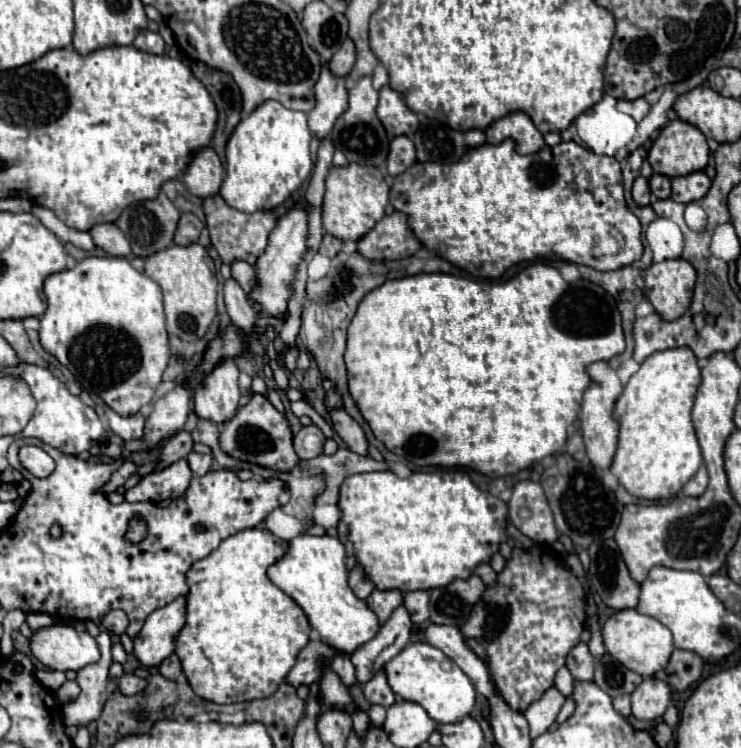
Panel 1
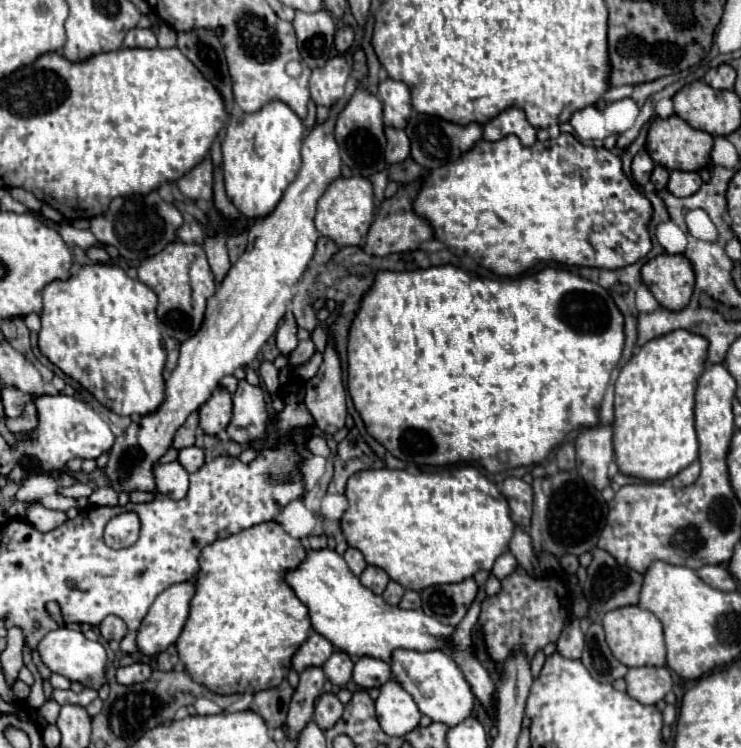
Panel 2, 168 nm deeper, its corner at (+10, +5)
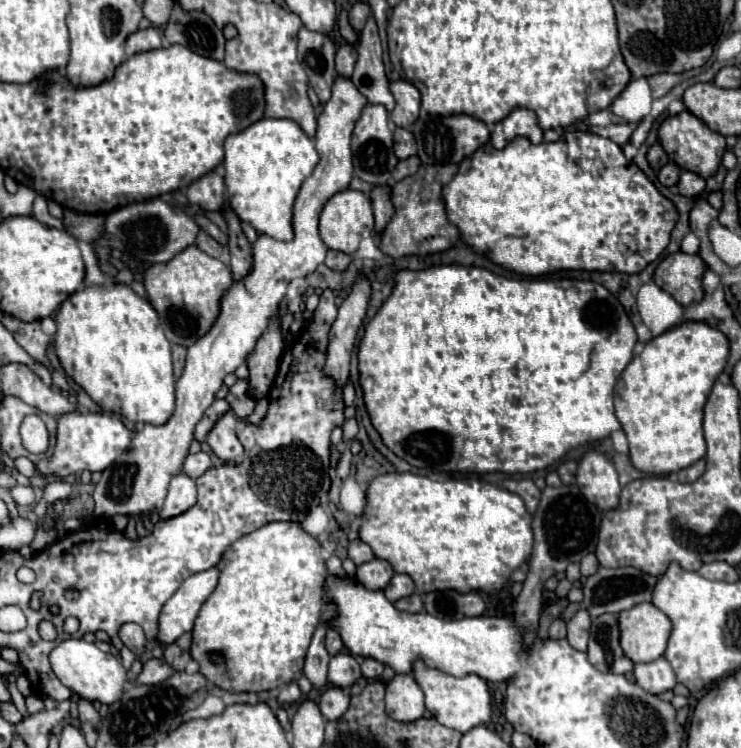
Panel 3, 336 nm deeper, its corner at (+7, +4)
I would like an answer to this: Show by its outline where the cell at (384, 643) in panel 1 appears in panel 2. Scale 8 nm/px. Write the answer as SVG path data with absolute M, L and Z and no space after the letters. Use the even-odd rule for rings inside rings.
M390 581L388 583L388 587L386 587L386 591L382 593L382 597L386 599L386 601L390 601L390 603L400 603L400 597L404 595L404 587L400 585L400 583L396 583L396 581Z

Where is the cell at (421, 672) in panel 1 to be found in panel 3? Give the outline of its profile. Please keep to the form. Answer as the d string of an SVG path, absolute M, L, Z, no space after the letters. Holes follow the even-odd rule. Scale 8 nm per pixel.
M415 662L411 674L413 674L415 682L419 682L419 688L425 694L427 710L431 712L431 716L439 724L453 728L453 730L459 730L459 732L467 732L473 726L479 726L479 724L485 724L491 720L493 696L489 694L487 682L481 680L479 676L475 676L475 674L467 674L463 678L449 676L449 674L439 672L439 670L427 668L425 662Z

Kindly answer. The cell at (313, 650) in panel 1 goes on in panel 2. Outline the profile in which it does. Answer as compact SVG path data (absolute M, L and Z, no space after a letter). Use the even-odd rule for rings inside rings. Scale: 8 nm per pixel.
M312 633L294 655L292 665L296 671L304 669L304 665L322 665L332 655L332 651L334 645L326 637L322 637L320 633Z

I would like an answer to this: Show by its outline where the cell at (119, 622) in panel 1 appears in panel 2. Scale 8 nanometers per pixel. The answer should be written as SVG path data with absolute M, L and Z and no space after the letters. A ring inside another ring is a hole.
M106 617L102 623L100 623L100 633L102 633L102 637L104 639L108 639L108 641L122 641L124 639L124 635L126 635L126 631L128 631L128 627L126 627L126 623L120 619L120 617Z

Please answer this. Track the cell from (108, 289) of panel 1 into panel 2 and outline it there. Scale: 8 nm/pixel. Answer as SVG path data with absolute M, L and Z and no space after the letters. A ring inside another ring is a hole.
M94 263L84 265L78 275L66 281L52 281L46 285L42 299L42 329L38 333L38 347L42 355L46 355L56 367L116 415L150 415L162 405L166 349L156 317L158 297L148 289L148 285L138 279L130 279L114 263Z

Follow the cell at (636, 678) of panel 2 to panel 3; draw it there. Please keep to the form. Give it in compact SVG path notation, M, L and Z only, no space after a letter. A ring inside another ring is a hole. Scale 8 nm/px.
M659 658L649 664L635 664L633 674L635 674L635 682L643 690L647 690L649 694L655 694L655 696L665 690L671 690L677 684L675 672L665 658Z

